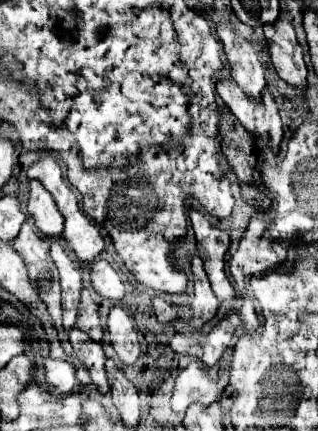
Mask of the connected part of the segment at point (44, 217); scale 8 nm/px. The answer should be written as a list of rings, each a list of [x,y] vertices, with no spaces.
[[[36,179],[30,181],[30,199],[28,199],[28,211],[36,221],[36,227],[44,235],[62,235],[64,229],[64,217],[54,205],[52,195],[44,189],[44,185]]]

